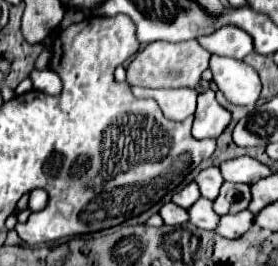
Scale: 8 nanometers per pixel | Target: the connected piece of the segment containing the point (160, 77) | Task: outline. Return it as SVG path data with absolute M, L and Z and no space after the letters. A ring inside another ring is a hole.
M154 41L146 49L138 51L134 61L126 69L126 81L129 85L140 87L194 87L196 91L202 91L200 73L208 69L210 53L206 53L196 41L180 41L180 43L168 43L168 41Z

